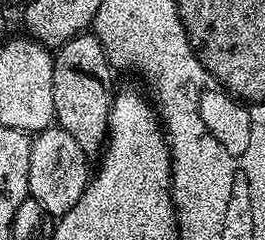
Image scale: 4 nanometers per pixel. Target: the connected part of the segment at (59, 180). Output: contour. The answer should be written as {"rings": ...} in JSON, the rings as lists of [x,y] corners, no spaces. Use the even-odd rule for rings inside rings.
{"rings":[[[54,124],[39,131],[33,138],[30,150],[30,167],[27,173],[29,197],[46,208],[49,217],[59,218],[74,208],[88,186],[90,166],[81,145],[65,129]]]}

